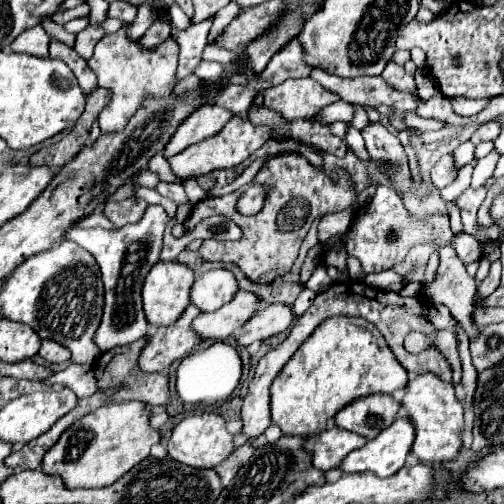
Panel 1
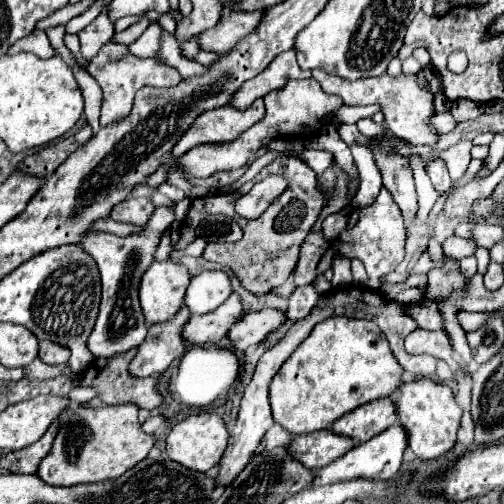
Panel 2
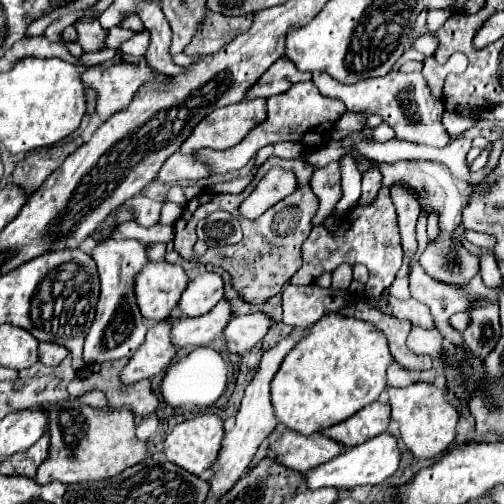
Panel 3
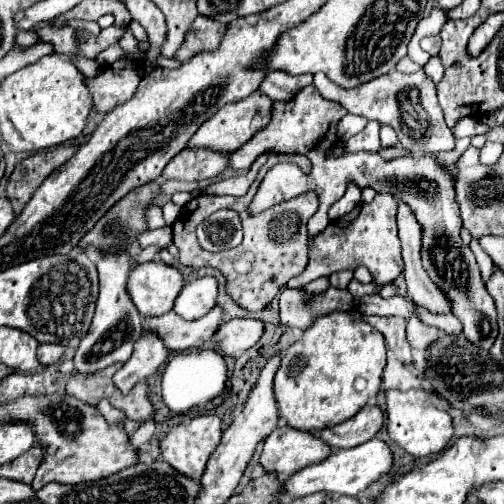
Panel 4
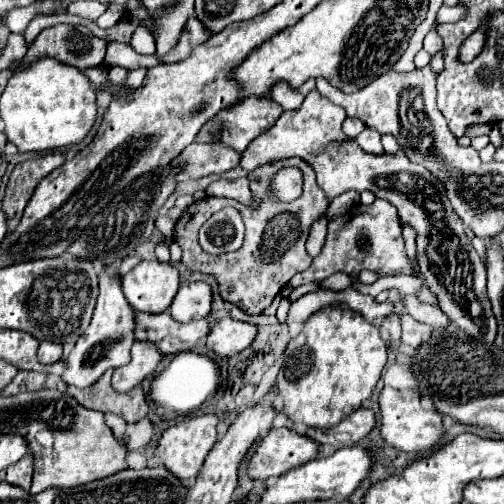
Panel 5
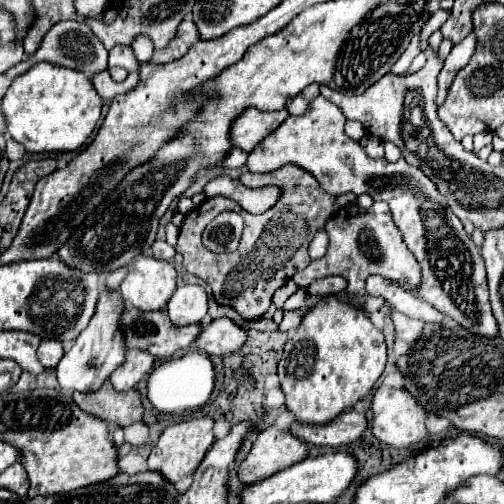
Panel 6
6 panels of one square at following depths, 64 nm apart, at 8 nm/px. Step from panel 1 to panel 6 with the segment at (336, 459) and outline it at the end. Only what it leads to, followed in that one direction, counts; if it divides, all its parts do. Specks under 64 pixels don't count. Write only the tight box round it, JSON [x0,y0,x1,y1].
[238,426,308,484]

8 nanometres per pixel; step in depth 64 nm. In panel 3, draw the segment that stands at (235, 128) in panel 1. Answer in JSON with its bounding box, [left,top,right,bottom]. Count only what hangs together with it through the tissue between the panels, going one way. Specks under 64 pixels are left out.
[194,82,346,174]

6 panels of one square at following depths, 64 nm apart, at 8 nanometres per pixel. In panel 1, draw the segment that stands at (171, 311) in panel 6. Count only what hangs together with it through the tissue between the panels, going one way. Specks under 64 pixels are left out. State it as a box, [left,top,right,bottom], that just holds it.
[190,268,238,312]

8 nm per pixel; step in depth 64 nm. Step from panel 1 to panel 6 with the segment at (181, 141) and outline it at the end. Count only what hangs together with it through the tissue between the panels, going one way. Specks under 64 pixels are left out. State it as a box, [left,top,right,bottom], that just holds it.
[230,108,288,152]

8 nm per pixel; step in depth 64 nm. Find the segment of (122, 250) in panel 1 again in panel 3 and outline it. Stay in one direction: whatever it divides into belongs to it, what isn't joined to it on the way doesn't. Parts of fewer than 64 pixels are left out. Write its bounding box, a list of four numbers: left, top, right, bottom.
[84,204,180,364]

